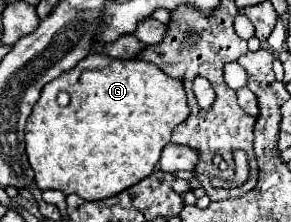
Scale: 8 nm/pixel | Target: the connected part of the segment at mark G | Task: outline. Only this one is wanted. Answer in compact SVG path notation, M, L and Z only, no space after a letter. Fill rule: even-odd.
M89 54L75 70L69 70L55 78L55 82L43 86L43 94L31 112L31 118L27 118L25 142L37 186L41 190L53 188L63 194L79 194L85 200L101 200L119 194L153 172L161 150L169 144L173 128L189 116L189 106L183 84L163 74L155 64L137 58L113 60L109 56ZM59 92L71 96L69 106L61 108L57 104Z

